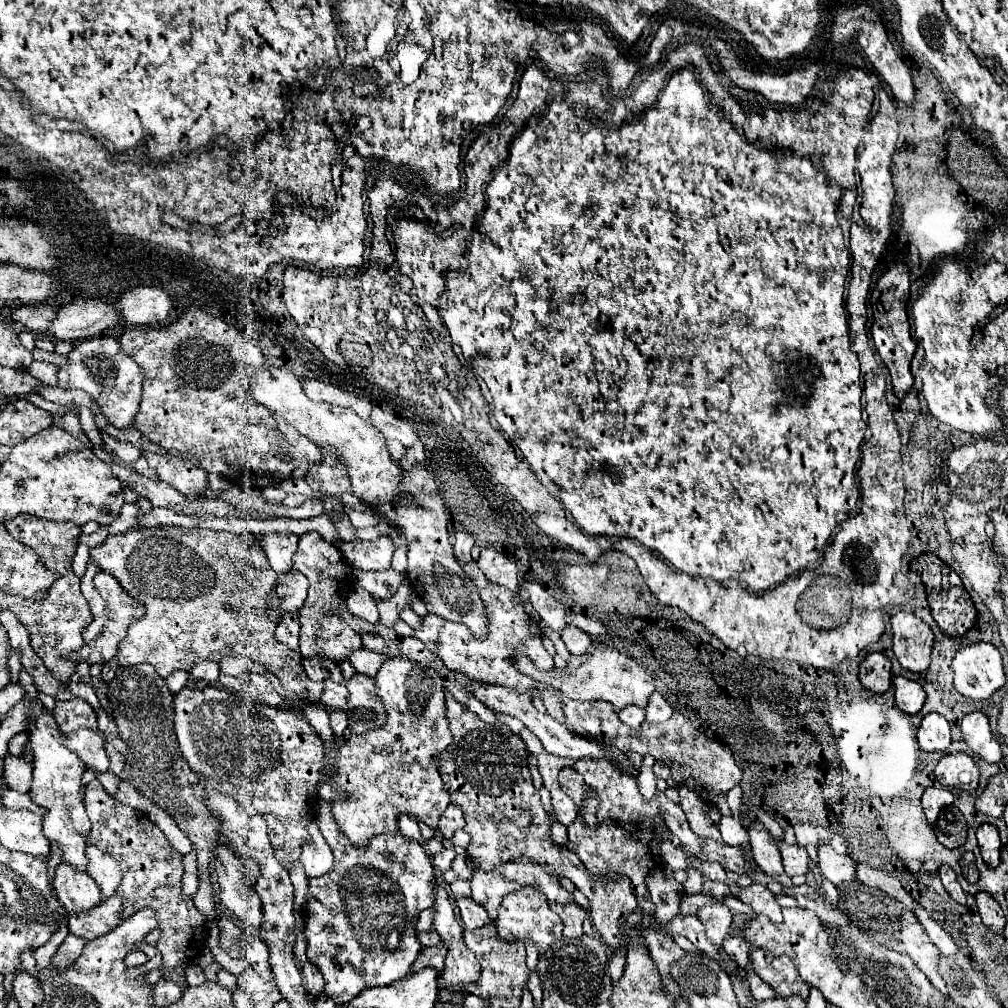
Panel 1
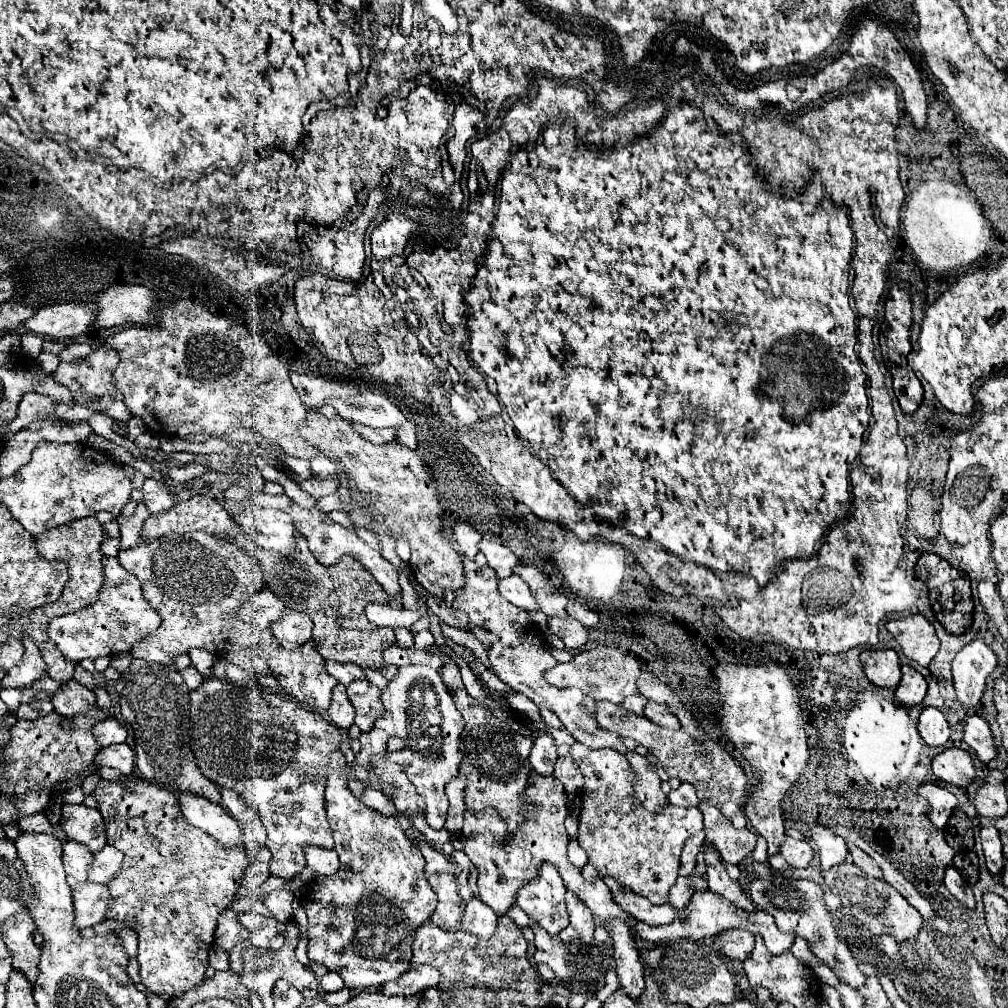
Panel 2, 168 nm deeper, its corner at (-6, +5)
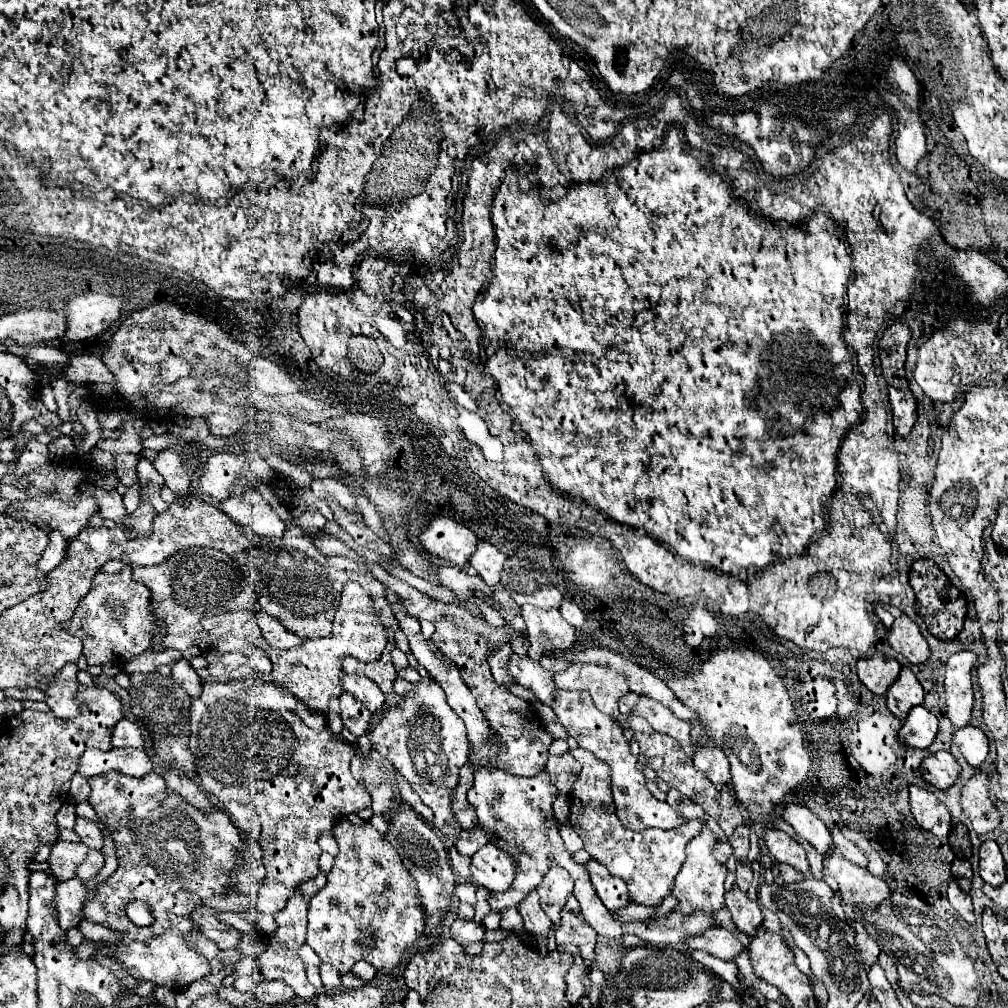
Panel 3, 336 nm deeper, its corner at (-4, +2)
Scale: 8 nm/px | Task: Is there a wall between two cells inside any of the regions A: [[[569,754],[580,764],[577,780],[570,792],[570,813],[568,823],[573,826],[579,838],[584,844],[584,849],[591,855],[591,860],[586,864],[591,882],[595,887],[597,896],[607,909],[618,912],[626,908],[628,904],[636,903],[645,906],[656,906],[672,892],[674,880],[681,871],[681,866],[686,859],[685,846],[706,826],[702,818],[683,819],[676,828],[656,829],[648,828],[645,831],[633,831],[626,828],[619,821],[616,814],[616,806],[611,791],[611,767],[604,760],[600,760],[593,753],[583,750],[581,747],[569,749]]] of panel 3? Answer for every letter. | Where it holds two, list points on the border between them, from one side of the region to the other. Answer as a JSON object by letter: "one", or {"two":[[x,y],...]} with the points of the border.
{"A":{"two":[[592,859],[598,861],[612,875],[618,876],[625,883],[632,902]]}}

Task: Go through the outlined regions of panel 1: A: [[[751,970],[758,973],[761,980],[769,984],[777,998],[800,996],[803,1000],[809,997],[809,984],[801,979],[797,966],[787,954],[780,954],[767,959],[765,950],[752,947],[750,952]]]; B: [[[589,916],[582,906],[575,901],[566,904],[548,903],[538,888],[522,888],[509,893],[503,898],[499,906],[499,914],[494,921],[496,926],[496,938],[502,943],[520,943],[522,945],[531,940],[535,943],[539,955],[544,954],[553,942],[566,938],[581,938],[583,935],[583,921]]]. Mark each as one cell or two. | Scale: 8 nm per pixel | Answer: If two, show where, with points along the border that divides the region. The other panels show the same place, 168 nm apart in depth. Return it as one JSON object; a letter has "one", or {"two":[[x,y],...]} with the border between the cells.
{"A":"one","B":{"two":[[550,903],[549,906],[559,916],[563,924],[562,934],[564,936]]}}

